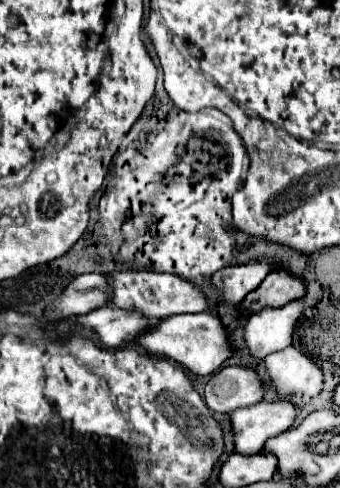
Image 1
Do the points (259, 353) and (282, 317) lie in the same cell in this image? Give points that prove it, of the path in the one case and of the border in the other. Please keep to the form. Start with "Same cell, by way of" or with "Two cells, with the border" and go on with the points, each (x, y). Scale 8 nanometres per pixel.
Same cell, by way of (273, 336)

